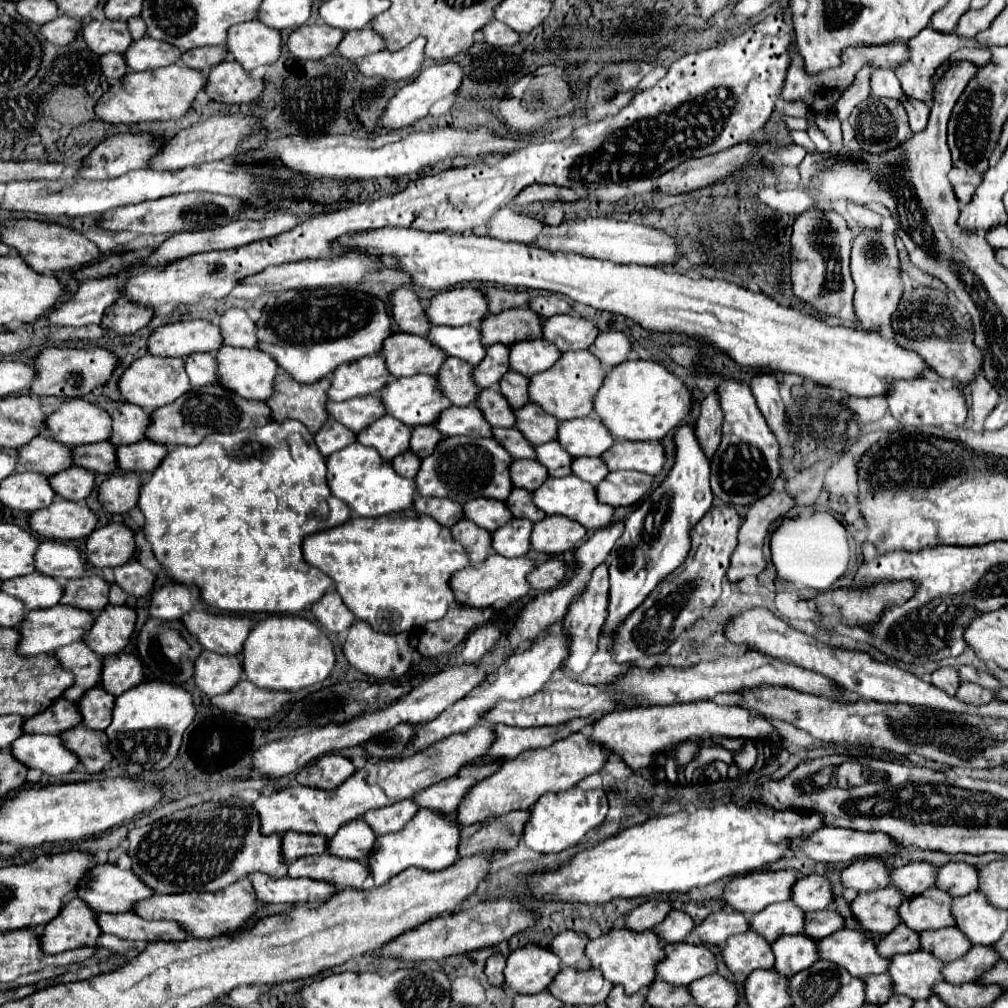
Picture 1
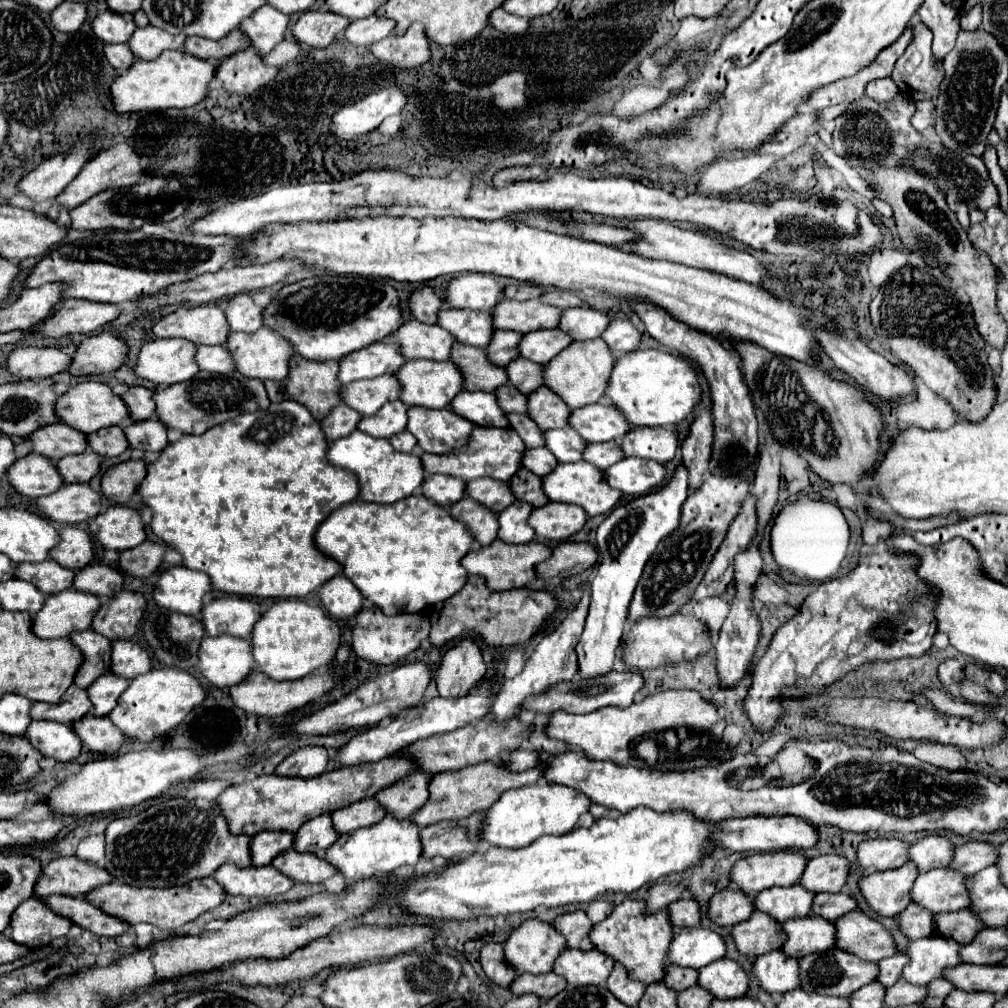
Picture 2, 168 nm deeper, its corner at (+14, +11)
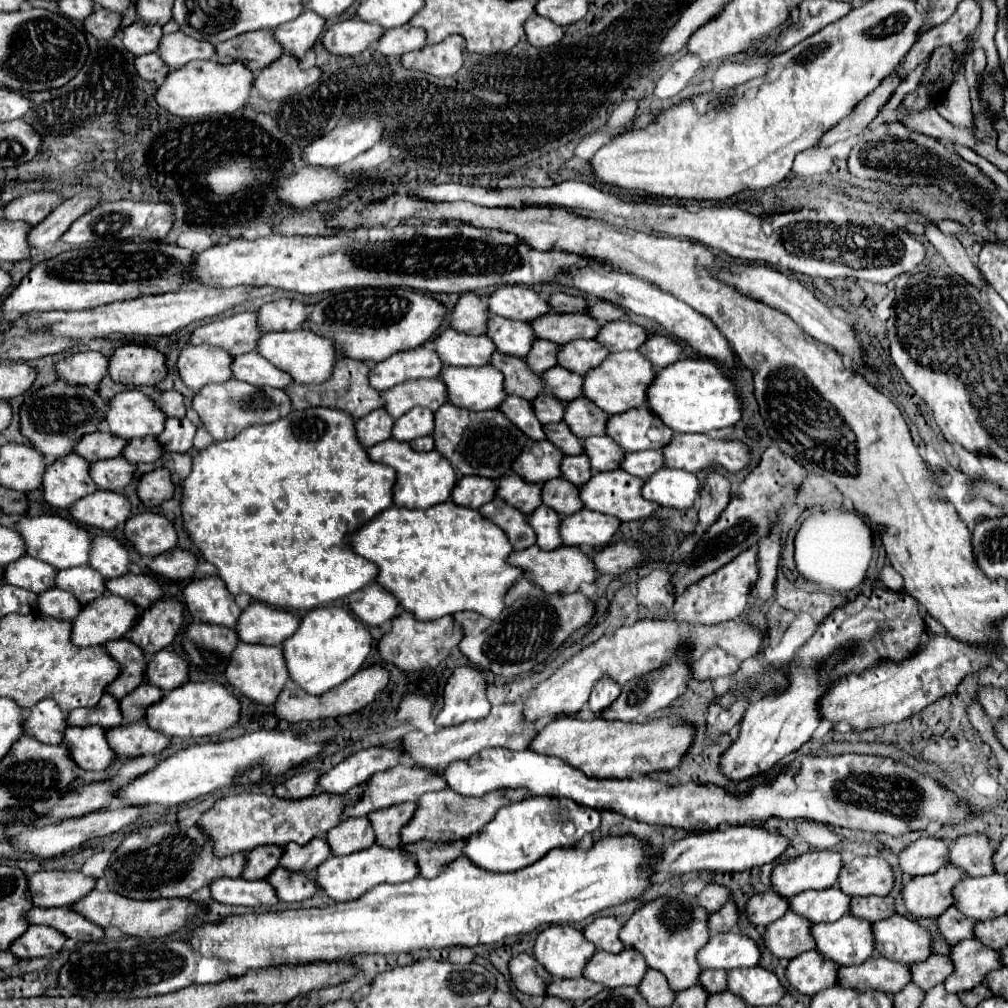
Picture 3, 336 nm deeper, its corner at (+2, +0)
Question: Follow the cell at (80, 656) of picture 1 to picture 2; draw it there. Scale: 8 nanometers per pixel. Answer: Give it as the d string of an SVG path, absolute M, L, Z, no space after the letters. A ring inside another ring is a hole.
M92 630L72 632L70 640L84 656L84 660L82 660L82 664L74 676L74 684L78 688L88 688L88 684L92 684L92 680L96 676L100 676L108 670L110 642Z

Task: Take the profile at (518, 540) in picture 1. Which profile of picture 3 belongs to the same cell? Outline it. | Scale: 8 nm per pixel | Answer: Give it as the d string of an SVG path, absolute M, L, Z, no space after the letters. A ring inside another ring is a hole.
M540 505L532 515L530 515L530 523L536 531L536 537L538 537L538 547L550 551L550 549L558 549L562 545L562 539L560 539L560 523L562 523L562 517L546 507L546 505Z

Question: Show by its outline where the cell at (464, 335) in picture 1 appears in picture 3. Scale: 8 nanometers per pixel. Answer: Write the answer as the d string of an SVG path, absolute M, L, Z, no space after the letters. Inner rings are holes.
M498 315L490 317L486 335L496 343L498 351L504 351L508 355L520 355L520 357L526 357L536 341L530 323L504 319Z

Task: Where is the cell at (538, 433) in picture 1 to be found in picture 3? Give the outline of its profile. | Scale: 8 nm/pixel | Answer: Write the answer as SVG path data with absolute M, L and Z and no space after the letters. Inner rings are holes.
M580 397L568 403L568 415L564 415L564 421L568 423L568 427L572 427L572 431L576 431L580 439L586 439L592 435L604 435L608 419L610 415L600 407L596 407L586 397Z

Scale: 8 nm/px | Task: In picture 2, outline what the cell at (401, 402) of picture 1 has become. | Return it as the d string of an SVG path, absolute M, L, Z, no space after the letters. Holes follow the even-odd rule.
M408 360L398 372L400 402L422 408L446 408L460 392L460 370L450 362Z

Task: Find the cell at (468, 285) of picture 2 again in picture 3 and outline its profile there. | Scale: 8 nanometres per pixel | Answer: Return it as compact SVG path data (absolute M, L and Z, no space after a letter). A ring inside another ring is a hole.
M504 285L490 295L488 309L494 315L502 315L516 321L534 321L552 313L552 305L540 293L526 285Z

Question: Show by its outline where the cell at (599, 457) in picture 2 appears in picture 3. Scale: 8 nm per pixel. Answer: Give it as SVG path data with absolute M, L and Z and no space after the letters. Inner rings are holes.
M634 451L634 453L626 453L622 461L624 471L644 477L644 479L654 475L662 467L664 467L662 451Z

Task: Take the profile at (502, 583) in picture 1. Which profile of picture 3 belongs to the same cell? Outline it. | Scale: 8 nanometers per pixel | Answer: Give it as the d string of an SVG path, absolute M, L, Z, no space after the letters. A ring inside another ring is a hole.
M534 545L524 551L514 551L510 563L516 567L524 567L524 573L530 575L532 581L544 589L544 593L562 593L562 595L576 593L582 583L594 583L598 579L592 557L588 553L584 553L580 547L562 545L554 551L544 551Z

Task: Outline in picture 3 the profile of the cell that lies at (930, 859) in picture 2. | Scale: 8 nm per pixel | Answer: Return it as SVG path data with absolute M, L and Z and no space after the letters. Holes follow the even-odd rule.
M972 833L958 837L950 845L950 863L956 867L962 867L968 877L982 877L992 875L994 863L992 855L996 849L990 843L990 837L986 833Z

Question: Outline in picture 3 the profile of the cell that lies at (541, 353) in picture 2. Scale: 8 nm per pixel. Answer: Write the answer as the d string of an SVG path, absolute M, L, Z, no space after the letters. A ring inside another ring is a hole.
M576 339L574 343L562 345L560 365L570 367L578 375L586 375L590 369L598 367L608 355L610 351L602 343L590 339Z

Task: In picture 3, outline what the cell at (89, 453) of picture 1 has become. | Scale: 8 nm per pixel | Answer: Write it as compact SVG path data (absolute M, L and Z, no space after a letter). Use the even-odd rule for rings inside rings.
M144 437L144 439L132 439L122 457L126 457L132 463L154 463L164 455L164 447L158 443L154 437Z

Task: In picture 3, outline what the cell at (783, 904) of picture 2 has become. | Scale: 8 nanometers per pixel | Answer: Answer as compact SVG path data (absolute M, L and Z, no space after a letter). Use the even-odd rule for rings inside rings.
M838 885L824 891L804 891L790 899L790 909L798 915L806 915L812 923L836 921L848 913L852 897Z

